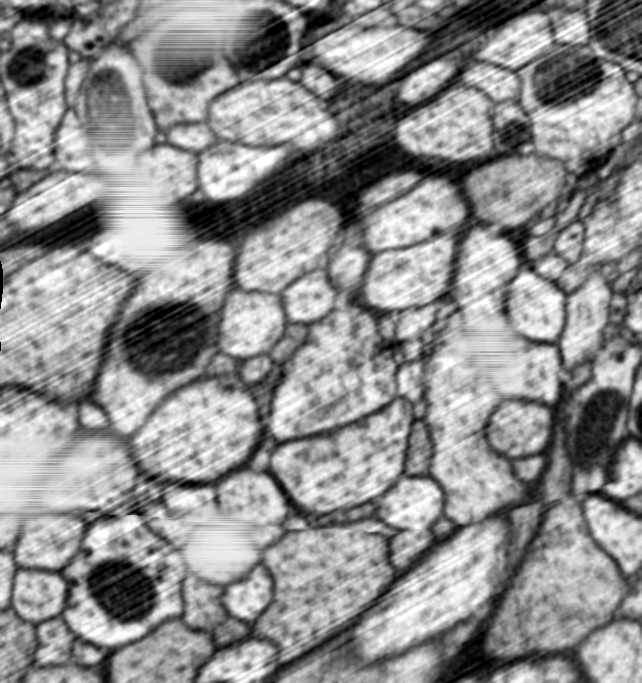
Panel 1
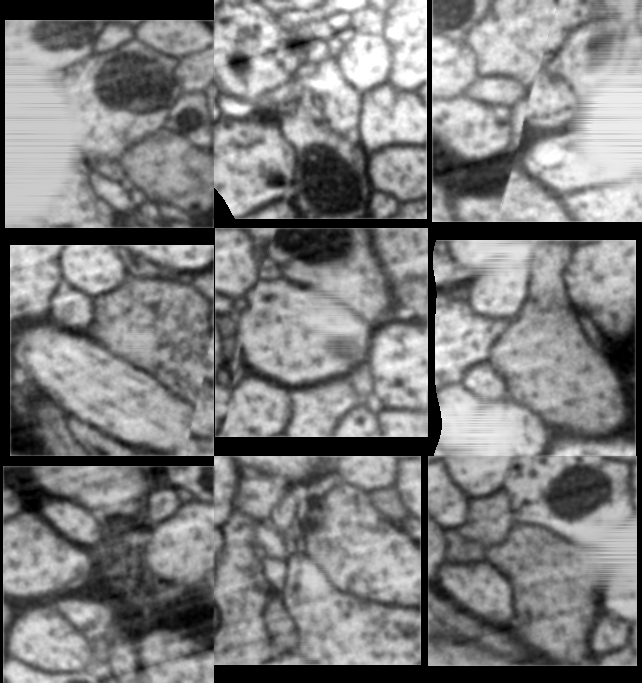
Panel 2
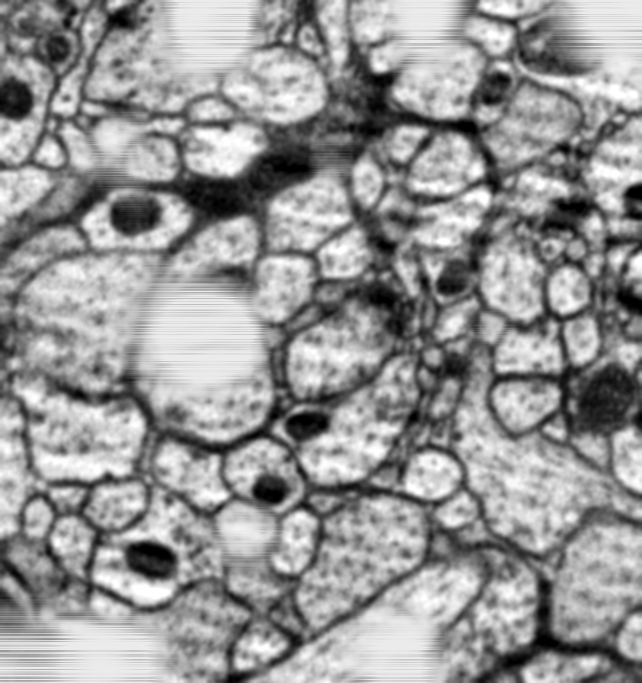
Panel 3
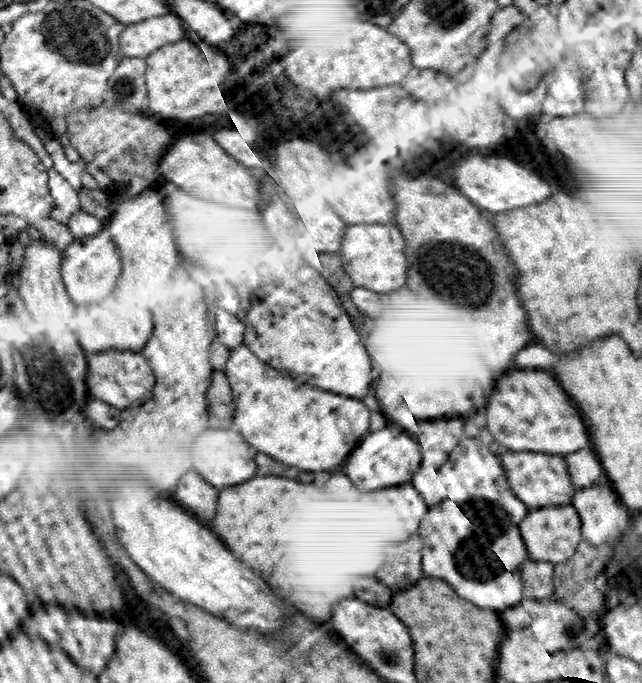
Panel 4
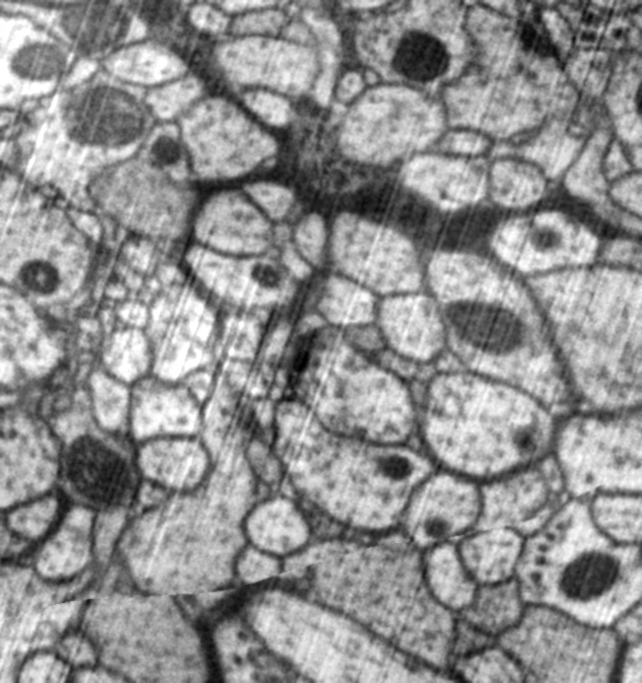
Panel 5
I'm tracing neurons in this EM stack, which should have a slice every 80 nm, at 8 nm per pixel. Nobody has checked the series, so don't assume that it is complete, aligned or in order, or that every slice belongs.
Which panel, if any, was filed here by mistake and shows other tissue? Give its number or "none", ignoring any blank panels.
none

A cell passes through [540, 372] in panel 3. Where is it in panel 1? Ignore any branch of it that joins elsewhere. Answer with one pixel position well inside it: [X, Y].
[526, 370]

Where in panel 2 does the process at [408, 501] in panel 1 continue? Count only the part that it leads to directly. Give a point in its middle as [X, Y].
[89, 263]

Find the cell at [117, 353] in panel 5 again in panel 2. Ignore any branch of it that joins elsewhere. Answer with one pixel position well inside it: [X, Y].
[366, 60]

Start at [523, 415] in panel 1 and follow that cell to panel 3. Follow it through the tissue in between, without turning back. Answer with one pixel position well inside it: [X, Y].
[522, 404]

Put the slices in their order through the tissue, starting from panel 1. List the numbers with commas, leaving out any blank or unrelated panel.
1, 4, 2, 5, 3

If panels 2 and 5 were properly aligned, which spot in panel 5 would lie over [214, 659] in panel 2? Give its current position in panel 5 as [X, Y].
[203, 499]

